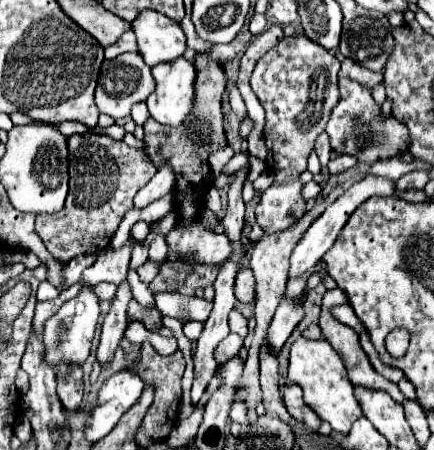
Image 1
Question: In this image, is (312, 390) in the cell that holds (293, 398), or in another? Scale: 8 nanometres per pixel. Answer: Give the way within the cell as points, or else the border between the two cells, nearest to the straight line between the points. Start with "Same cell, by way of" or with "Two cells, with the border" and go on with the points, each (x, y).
Two cells, with the border (288, 382), (297, 383), (303, 389), (305, 404), (311, 410), (314, 410), (322, 421)

